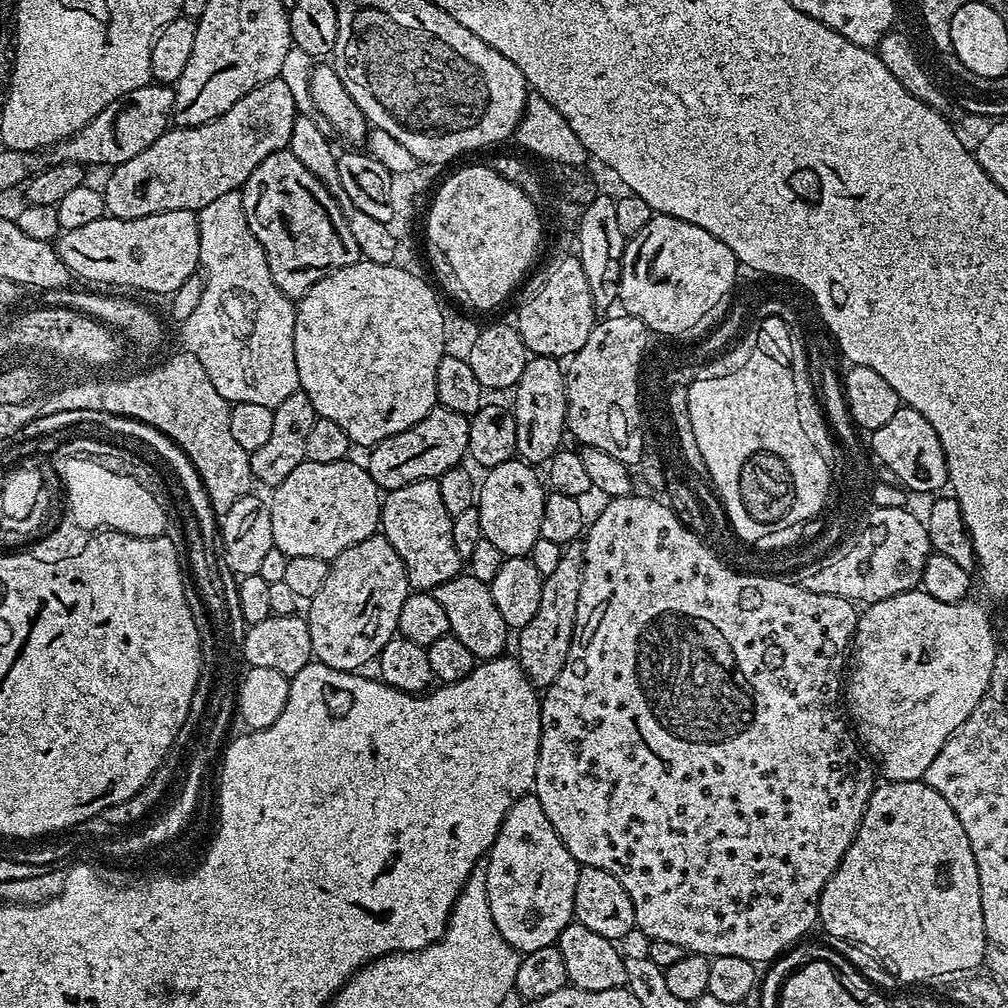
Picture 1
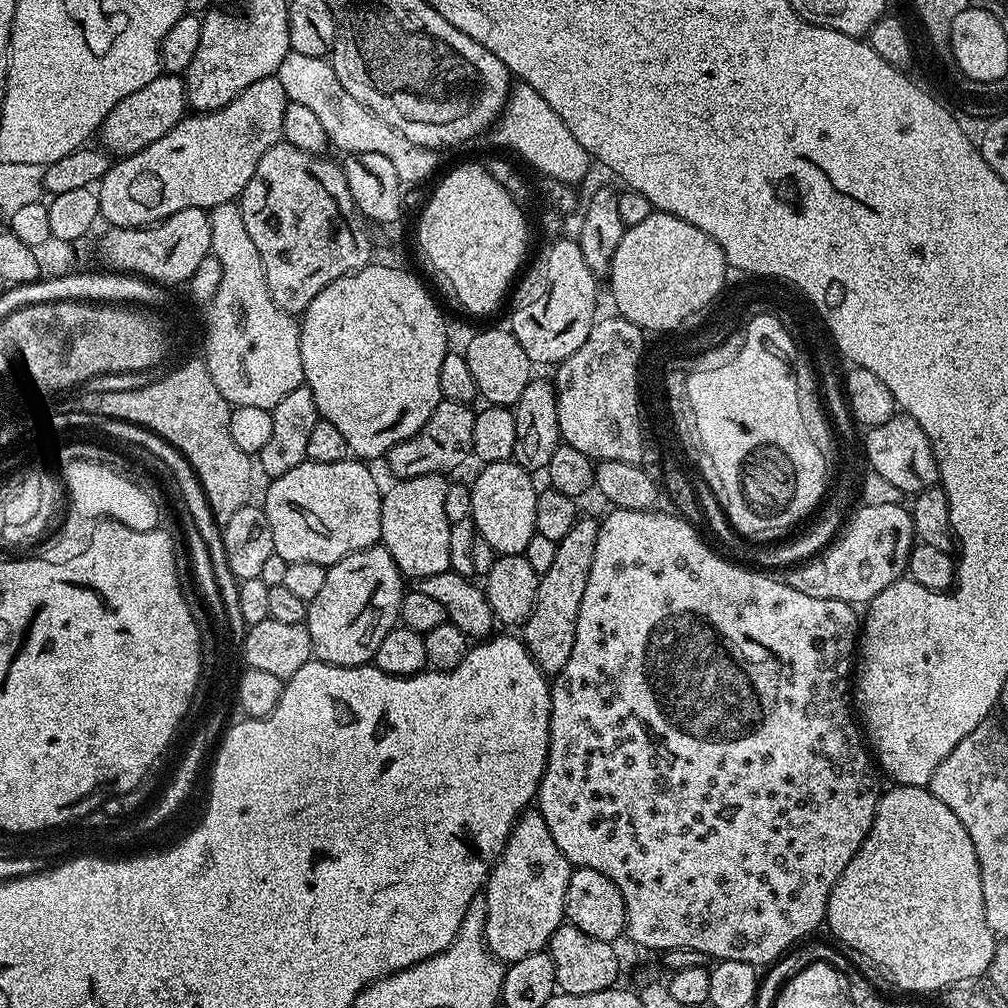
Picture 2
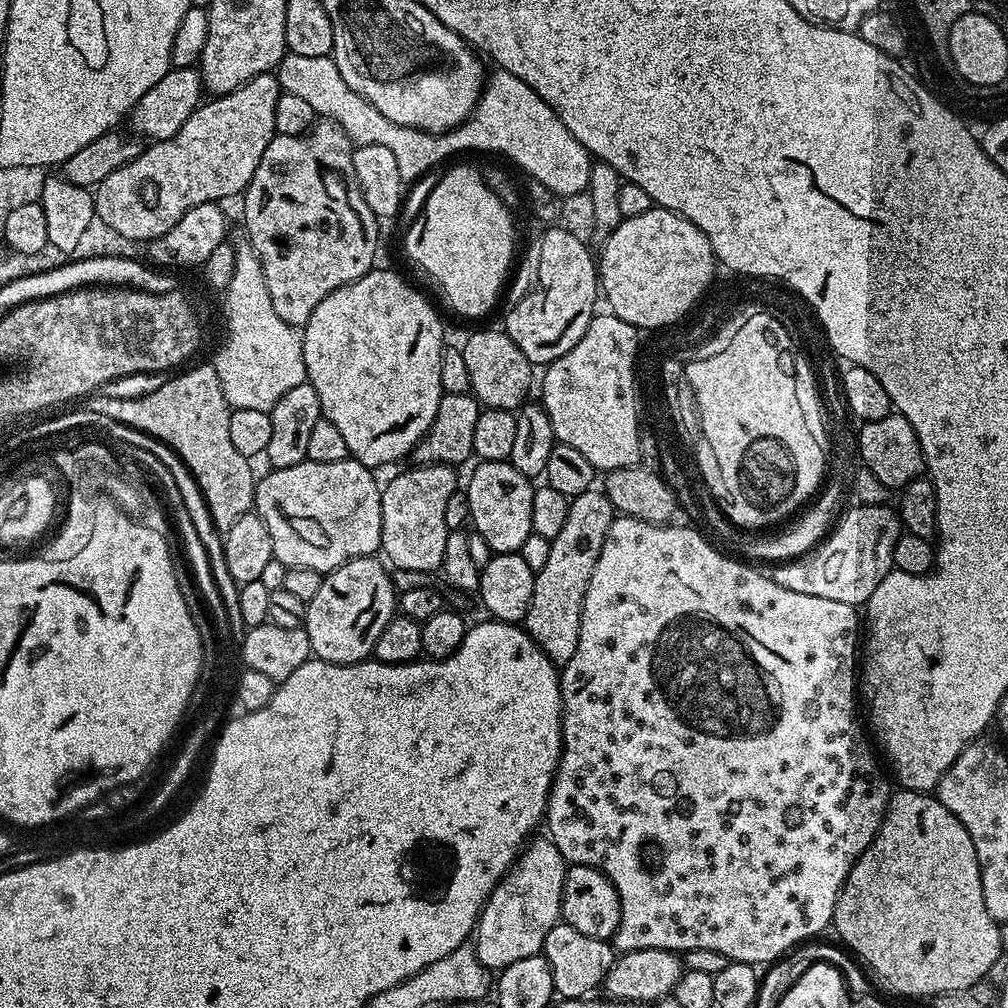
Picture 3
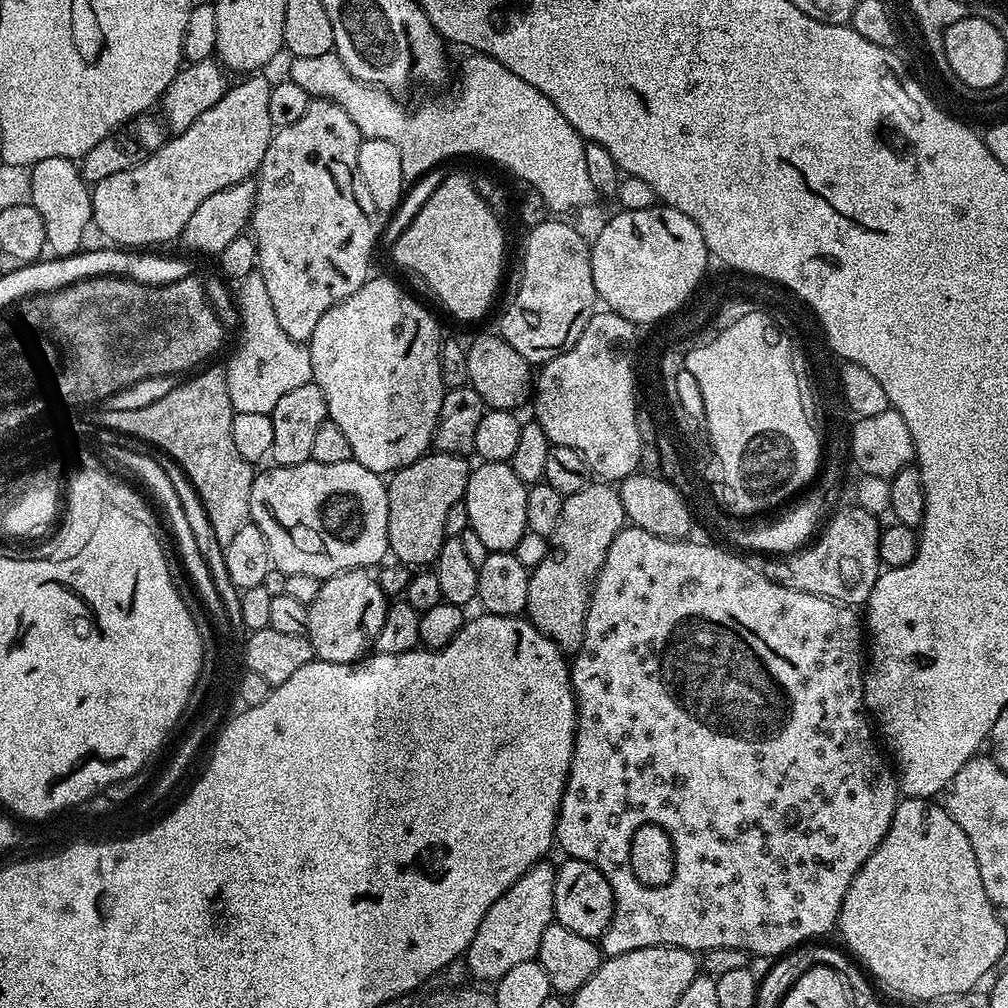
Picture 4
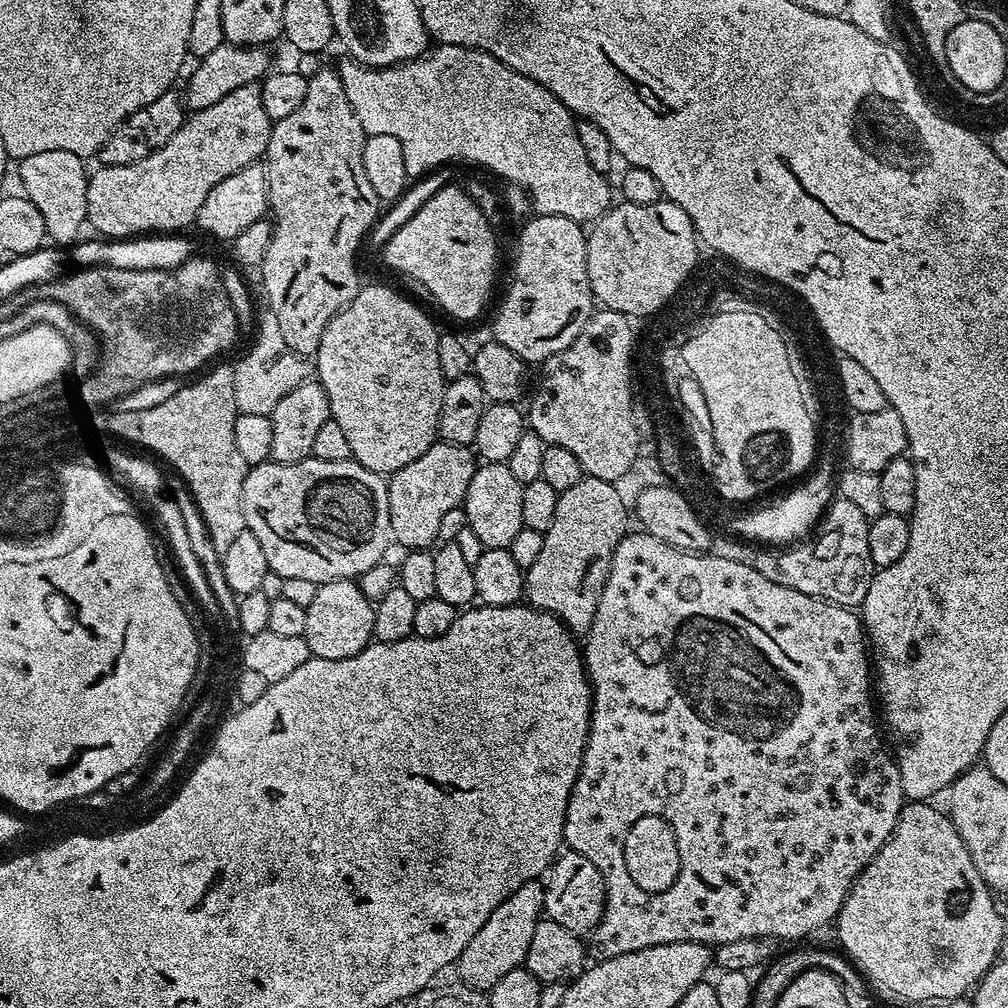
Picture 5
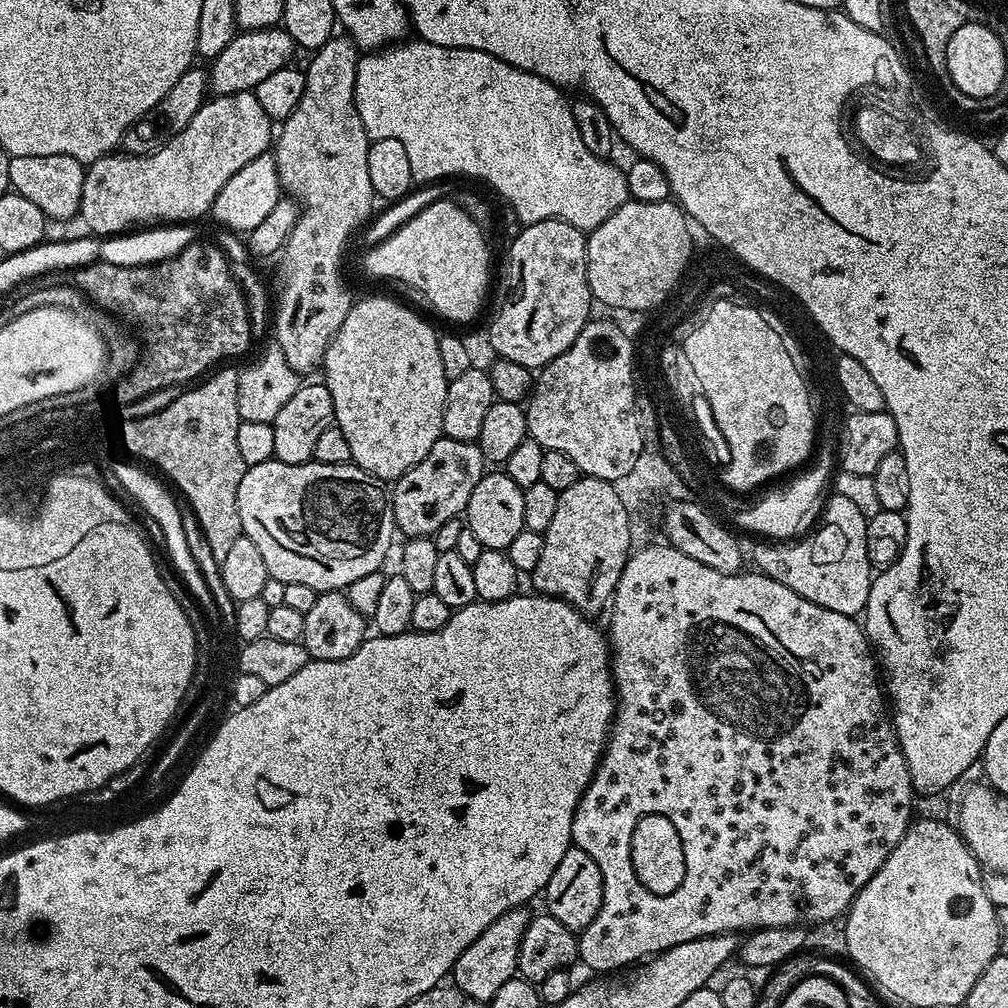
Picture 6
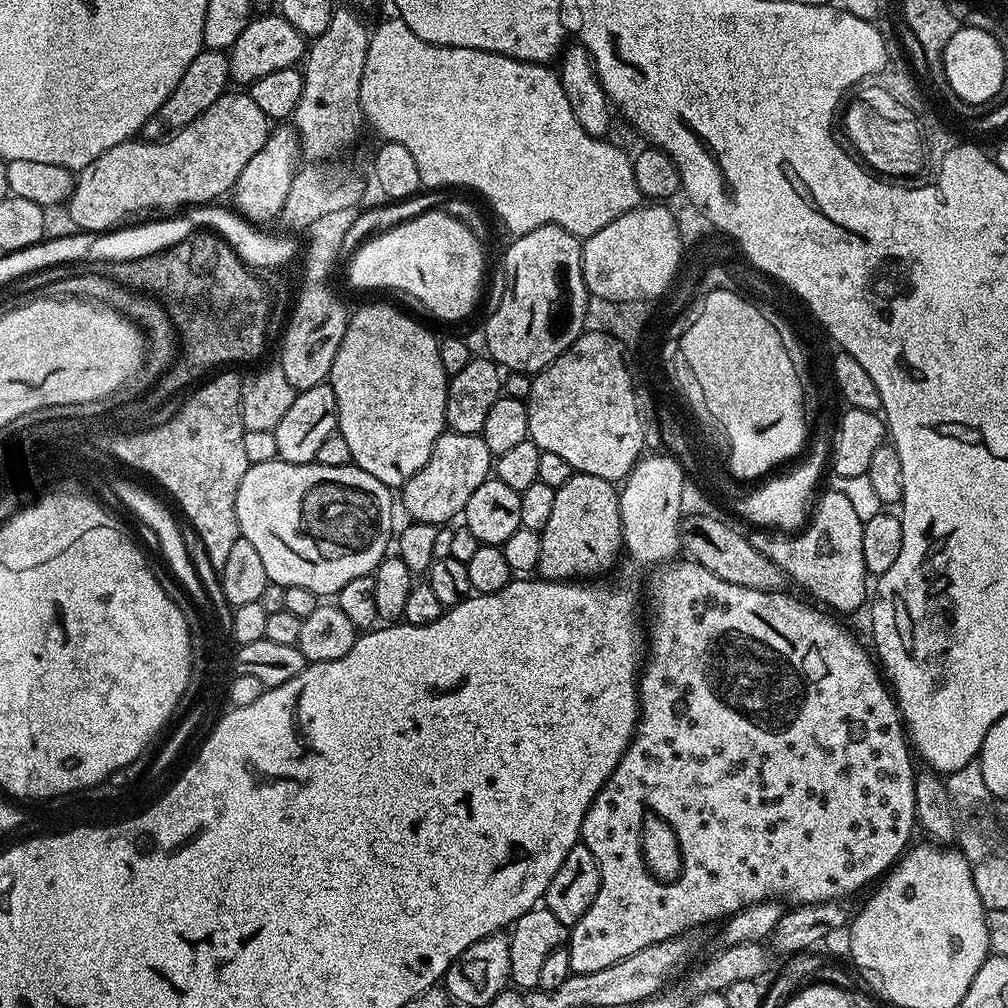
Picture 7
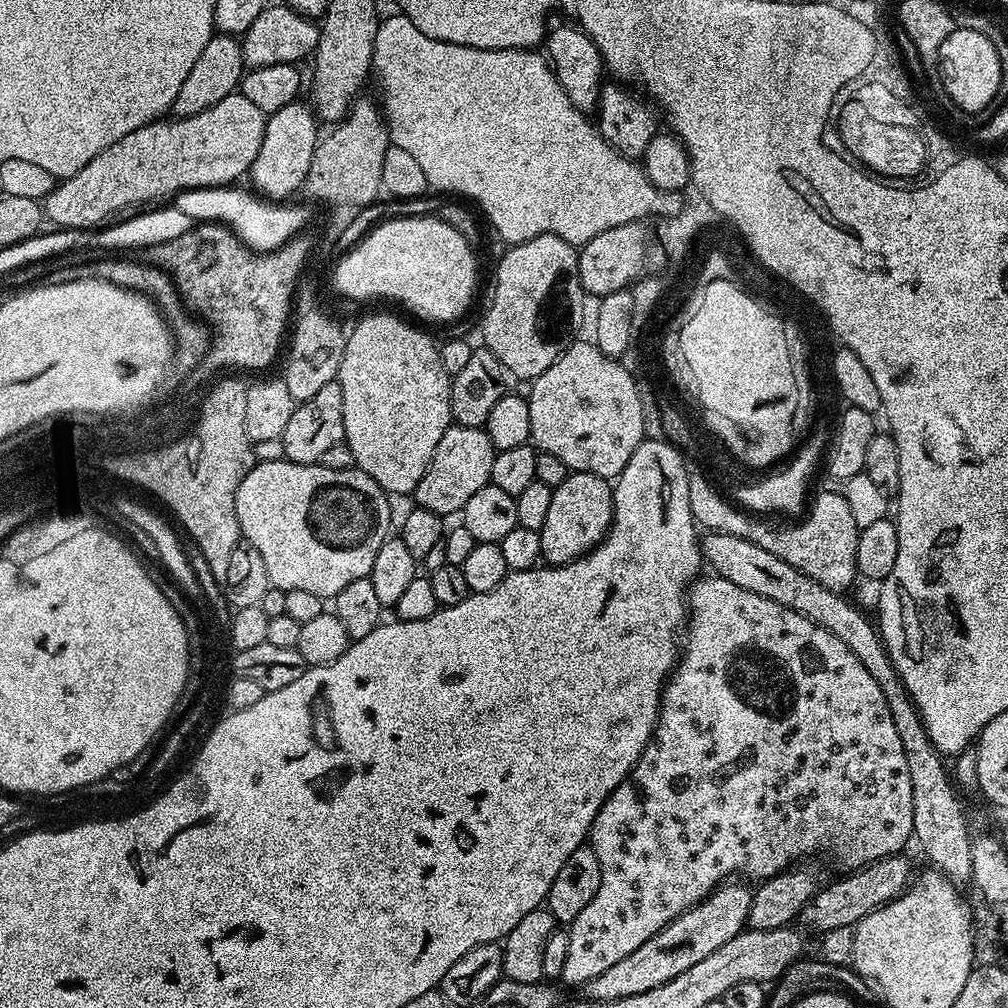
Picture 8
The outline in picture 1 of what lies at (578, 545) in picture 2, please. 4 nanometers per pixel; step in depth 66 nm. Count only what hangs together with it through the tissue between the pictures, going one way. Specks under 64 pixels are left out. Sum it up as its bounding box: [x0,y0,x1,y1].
[514,542,584,690]

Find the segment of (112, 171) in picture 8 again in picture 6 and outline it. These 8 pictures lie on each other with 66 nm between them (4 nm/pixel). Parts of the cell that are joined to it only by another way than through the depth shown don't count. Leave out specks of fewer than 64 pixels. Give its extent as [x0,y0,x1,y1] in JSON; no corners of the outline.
[78,91,274,238]

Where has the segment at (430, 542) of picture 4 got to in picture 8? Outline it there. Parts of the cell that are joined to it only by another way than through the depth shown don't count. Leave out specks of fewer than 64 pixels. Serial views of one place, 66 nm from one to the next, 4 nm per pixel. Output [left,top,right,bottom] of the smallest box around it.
[415,423,496,518]

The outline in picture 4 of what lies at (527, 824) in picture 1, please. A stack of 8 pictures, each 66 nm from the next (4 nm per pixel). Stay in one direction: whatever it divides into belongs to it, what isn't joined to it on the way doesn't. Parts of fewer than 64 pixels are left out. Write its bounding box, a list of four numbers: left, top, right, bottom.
[466,862,556,982]

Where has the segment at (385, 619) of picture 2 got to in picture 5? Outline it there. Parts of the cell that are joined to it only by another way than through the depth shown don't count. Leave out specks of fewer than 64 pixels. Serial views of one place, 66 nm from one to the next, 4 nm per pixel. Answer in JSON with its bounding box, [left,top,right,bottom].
[304,579,374,660]

